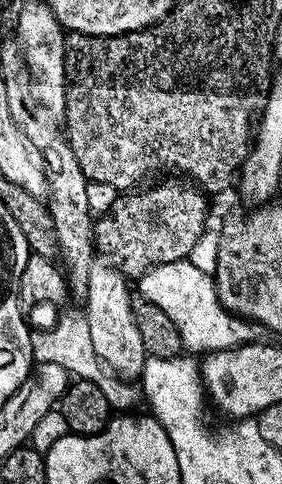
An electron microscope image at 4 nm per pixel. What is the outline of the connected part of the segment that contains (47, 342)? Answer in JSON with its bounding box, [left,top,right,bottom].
[31,310,142,410]

